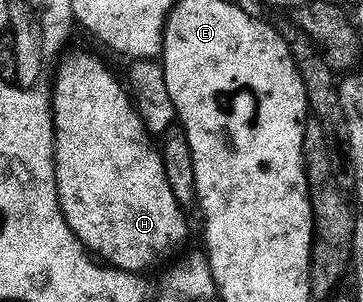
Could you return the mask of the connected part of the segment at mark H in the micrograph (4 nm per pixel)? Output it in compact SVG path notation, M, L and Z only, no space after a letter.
M89 52L67 56L56 65L57 77L51 91L53 165L63 218L94 257L124 272L144 273L144 268L153 268L160 260L168 261L172 252L182 251L181 243L189 236L186 209L171 192L160 151L149 141L150 133L145 131L126 85L121 85L116 74Z

